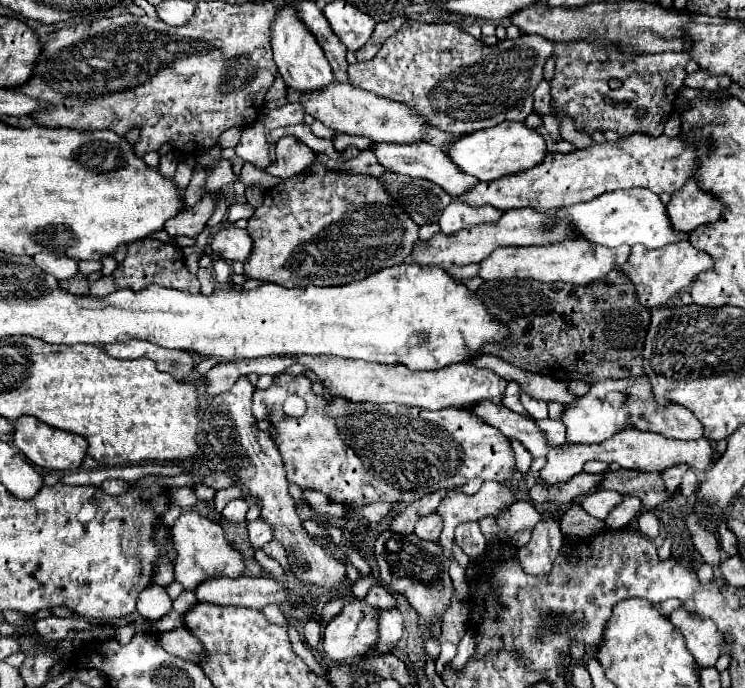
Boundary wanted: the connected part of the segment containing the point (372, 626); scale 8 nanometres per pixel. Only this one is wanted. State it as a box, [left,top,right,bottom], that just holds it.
[323,599,379,663]

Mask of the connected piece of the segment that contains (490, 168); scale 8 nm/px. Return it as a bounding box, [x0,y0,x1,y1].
[443,121,547,181]

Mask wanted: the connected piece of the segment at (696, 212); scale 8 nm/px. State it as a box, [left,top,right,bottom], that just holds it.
[667,179,723,233]

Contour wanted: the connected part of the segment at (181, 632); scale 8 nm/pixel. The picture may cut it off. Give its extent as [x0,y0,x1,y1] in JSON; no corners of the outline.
[159,625,203,661]

